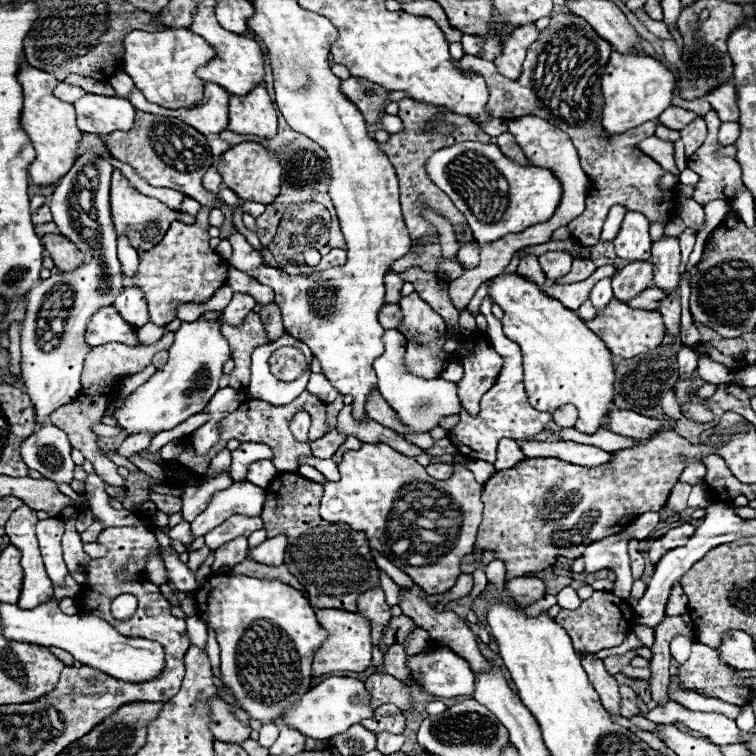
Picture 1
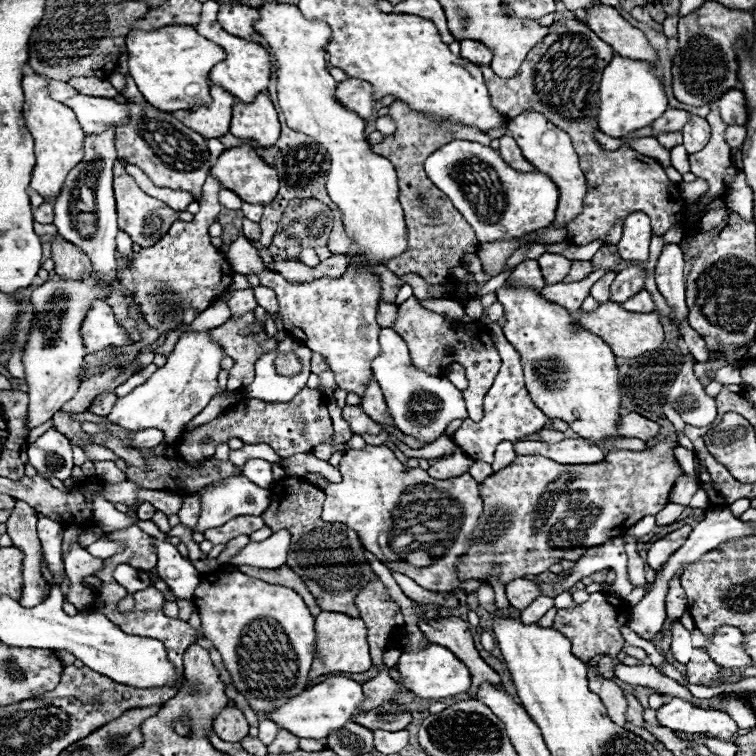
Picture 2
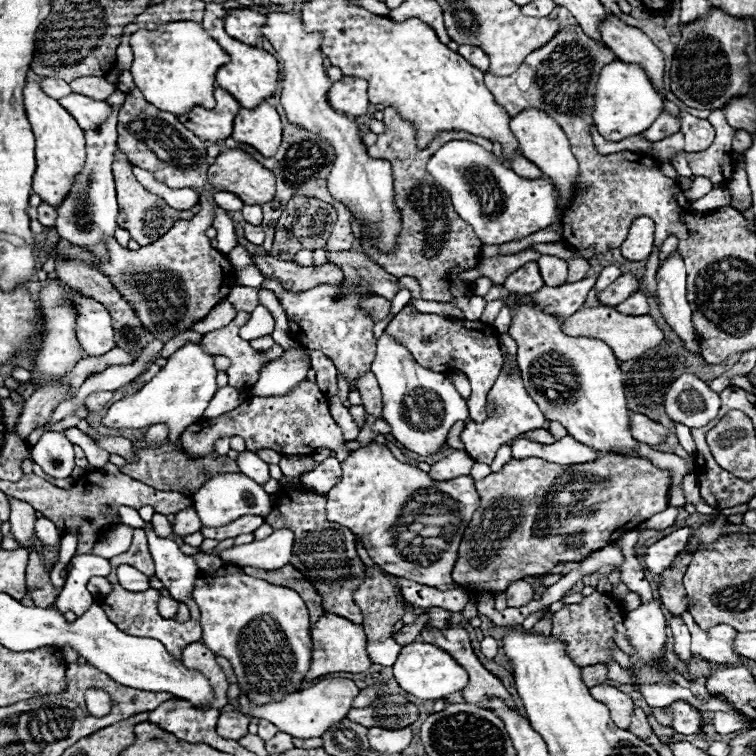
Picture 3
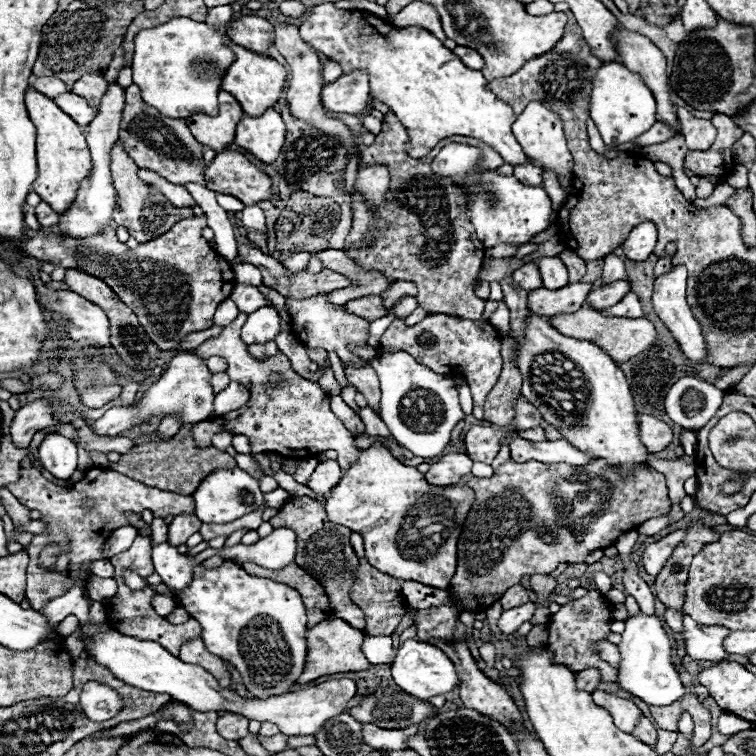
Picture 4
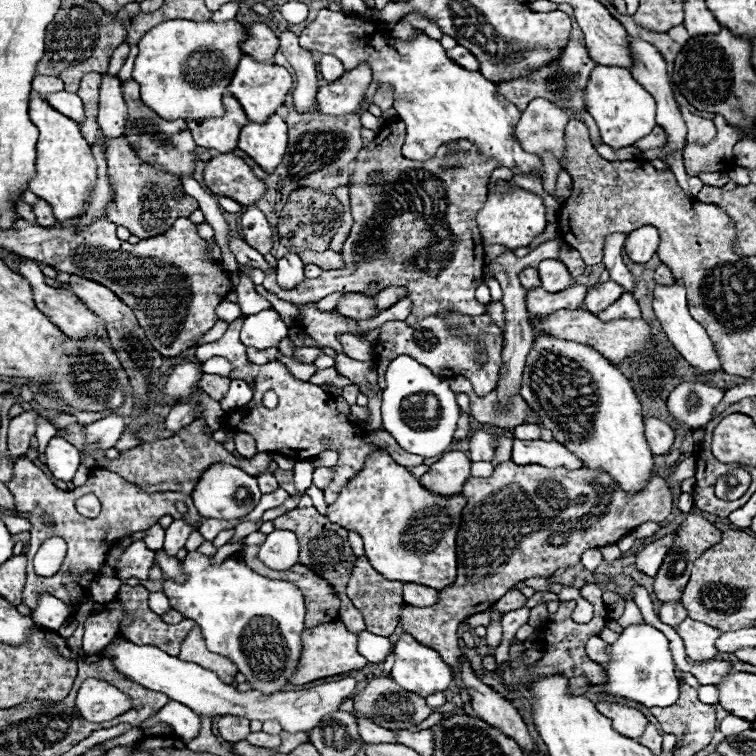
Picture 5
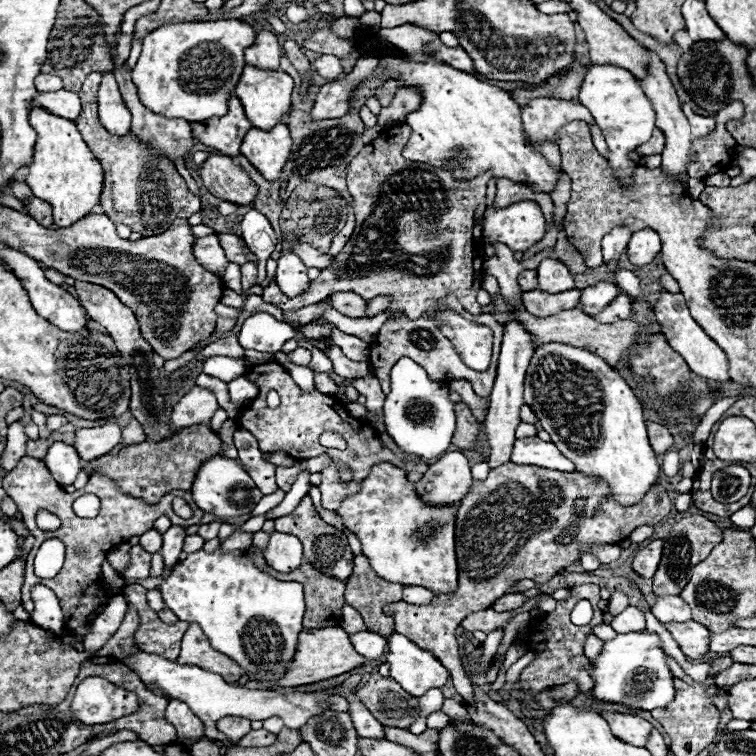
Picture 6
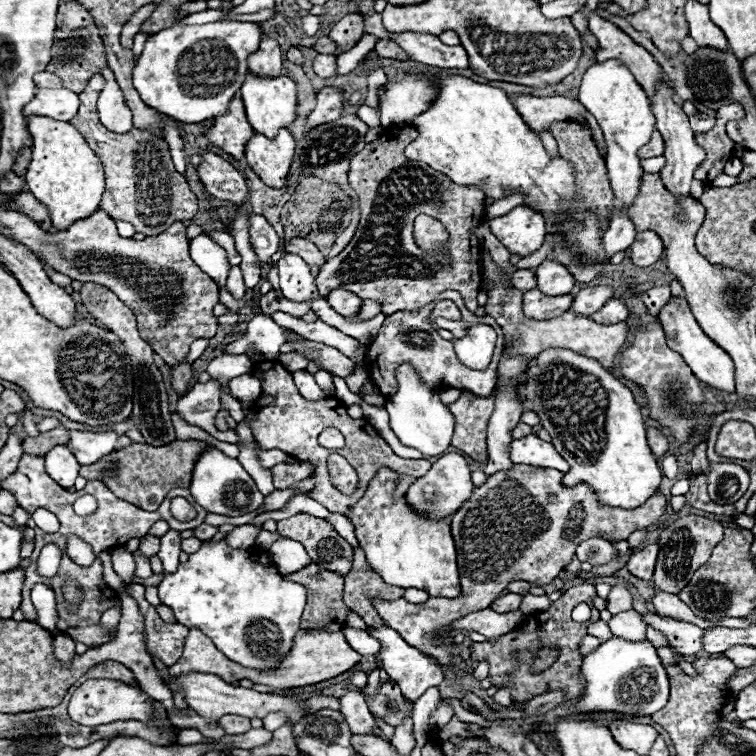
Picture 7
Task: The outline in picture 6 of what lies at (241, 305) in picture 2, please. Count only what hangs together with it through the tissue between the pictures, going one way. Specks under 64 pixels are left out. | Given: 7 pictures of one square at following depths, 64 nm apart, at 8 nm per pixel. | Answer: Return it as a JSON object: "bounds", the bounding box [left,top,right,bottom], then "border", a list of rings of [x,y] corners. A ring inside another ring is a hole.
{"bounds":[242,262,284,320],"border":[[[246,262],[242,266],[242,296],[256,284],[256,264],[254,262]],[[248,294],[248,296],[244,298],[244,306],[242,306],[242,310],[244,310],[244,312],[248,312],[248,314],[256,314],[256,312],[270,312],[270,314],[274,314],[278,320],[284,320],[284,316],[282,316],[282,310],[280,310],[280,308],[276,308],[274,304],[266,304],[266,302],[262,300],[262,296],[256,296],[256,294]]]}

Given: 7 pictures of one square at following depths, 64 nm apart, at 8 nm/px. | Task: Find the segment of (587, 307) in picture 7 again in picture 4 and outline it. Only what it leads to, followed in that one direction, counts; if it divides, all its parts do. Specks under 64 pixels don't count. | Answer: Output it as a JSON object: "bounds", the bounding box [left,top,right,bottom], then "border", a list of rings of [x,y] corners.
{"bounds":[588,280,632,310],"border":[[[628,280],[610,282],[610,284],[600,286],[594,292],[590,292],[588,294],[588,304],[596,310],[608,310],[616,302],[620,302],[620,298],[624,298],[624,294],[628,294],[630,290],[632,290],[632,286],[630,286]]]}

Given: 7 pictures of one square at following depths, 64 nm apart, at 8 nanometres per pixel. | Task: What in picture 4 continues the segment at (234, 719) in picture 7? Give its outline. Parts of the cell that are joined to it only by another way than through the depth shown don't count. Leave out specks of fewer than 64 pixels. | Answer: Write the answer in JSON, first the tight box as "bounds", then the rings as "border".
{"bounds":[218,714,248,740],"border":[[[224,714],[218,718],[218,734],[226,740],[240,740],[248,734],[248,718],[240,716],[240,714]]]}

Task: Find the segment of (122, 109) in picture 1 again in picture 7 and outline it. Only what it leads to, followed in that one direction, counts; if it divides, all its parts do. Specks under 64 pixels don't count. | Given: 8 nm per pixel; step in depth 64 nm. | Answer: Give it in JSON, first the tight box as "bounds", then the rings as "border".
{"bounds":[24,88,78,120],"border":[[[66,88],[60,90],[38,90],[34,100],[30,100],[24,106],[24,114],[26,116],[34,116],[34,114],[44,114],[44,116],[52,116],[56,120],[72,120],[78,112],[78,96]]]}

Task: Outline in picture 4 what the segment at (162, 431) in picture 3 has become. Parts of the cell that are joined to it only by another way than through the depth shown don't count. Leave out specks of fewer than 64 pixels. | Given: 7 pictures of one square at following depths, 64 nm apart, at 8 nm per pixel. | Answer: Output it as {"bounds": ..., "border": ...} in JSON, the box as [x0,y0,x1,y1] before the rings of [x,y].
{"bounds":[156,416,180,438],"border":[[[168,416],[168,418],[164,418],[160,424],[158,424],[158,428],[156,428],[156,436],[158,438],[172,438],[172,434],[176,434],[176,430],[180,430],[180,424],[176,422],[176,418],[174,416]]]}

